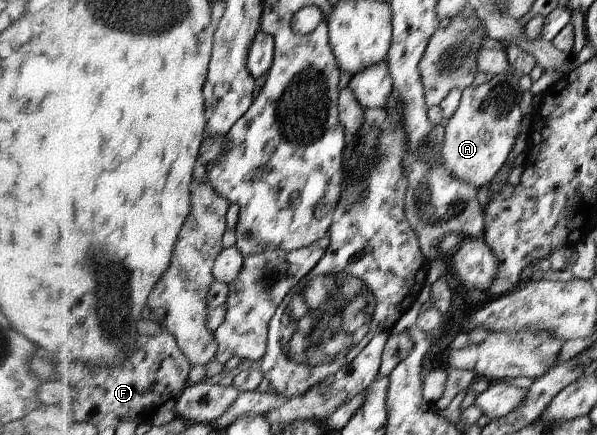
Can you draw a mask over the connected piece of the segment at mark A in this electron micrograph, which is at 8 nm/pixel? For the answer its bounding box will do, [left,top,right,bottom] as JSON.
[442,74,523,189]

